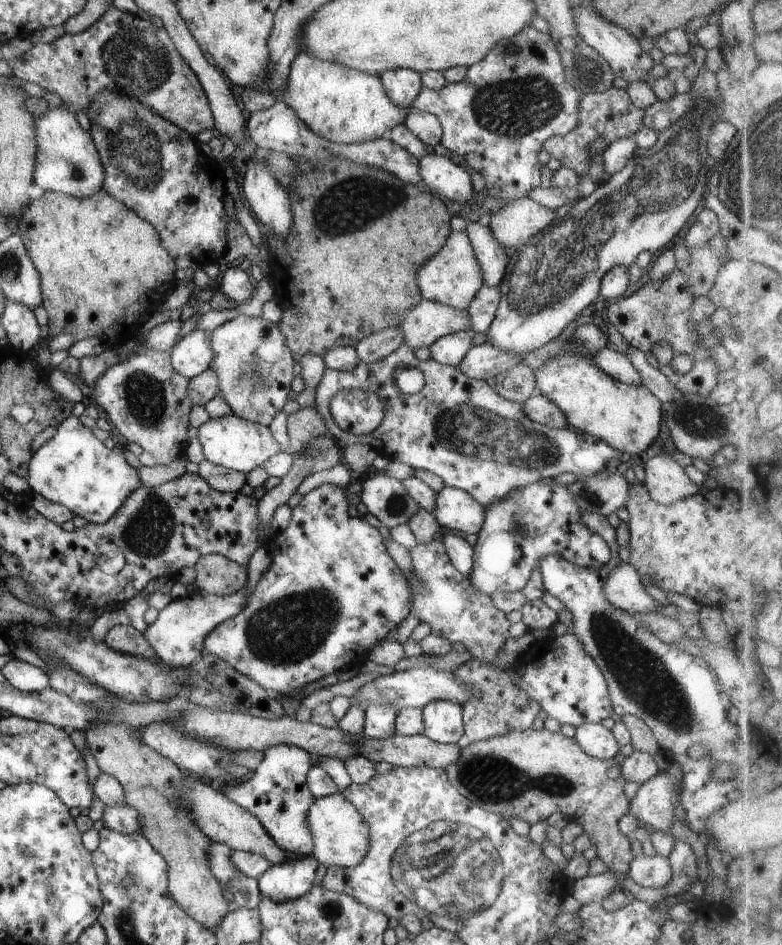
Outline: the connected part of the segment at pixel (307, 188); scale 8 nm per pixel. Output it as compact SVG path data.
M331 157L324 159L320 163L313 163L302 158L297 160L297 178L293 181L293 186L288 189L291 202L293 223L291 231L284 236L264 232L264 245L269 250L269 265L271 266L269 276L271 285L275 290L274 302L283 310L283 316L277 324L278 328L285 336L286 344L296 356L303 354L317 354L321 357L332 347L337 346L356 346L356 343L372 333L390 327L399 327L406 313L414 308L421 301L420 289L417 283L417 274L422 265L432 258L443 246L451 233L450 219L451 212L438 196L431 195L429 192L420 190L417 186L410 183L403 183L396 175L388 171L370 165L359 165L351 160L342 157Z

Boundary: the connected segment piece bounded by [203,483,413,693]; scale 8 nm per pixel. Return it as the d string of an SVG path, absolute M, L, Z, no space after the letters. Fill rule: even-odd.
M330 483L317 486L303 495L298 506L291 508L291 519L288 523L288 528L282 530L282 532L273 533L264 542L264 546L271 558L271 564L261 576L256 588L254 588L250 601L236 616L221 622L212 632L208 633L208 636L205 638L204 652L215 654L216 657L225 660L245 677L254 680L268 692L274 693L285 693L300 687L306 687L313 681L324 678L324 676L328 676L328 674L332 674L342 667L359 666L360 663L367 661L369 650L375 644L386 639L386 635L390 630L398 627L410 613L413 606L413 592L403 572L388 555L384 538L380 535L378 529L370 525L363 518L362 513L357 517L351 517L348 513L348 506L346 488L334 486Z

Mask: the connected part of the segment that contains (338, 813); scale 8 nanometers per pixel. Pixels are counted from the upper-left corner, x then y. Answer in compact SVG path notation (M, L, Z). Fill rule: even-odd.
M341 792L317 798L309 808L307 824L313 834L312 854L320 864L347 869L358 866L367 855L370 844L368 823Z

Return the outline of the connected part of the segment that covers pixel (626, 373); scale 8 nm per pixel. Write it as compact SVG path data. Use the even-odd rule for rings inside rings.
M606 346L597 353L592 354L593 363L608 376L618 379L621 383L630 386L640 385L641 378L636 367L628 360L624 352L612 346Z

